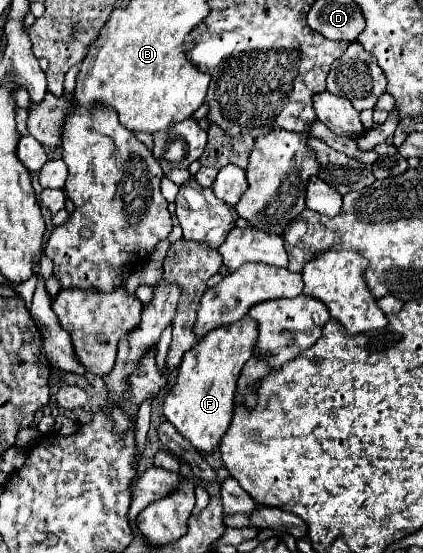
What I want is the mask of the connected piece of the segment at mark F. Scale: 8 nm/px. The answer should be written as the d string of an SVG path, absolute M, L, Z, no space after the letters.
M244 316L238 322L210 330L192 350L188 350L178 368L178 378L162 410L168 422L192 442L196 450L210 452L216 448L230 426L234 414L234 392L244 364L252 358L258 338L258 326L252 318Z

